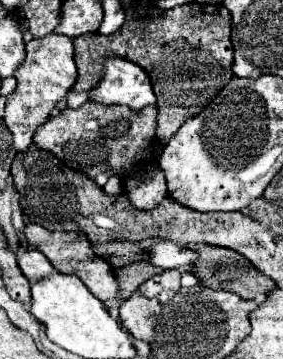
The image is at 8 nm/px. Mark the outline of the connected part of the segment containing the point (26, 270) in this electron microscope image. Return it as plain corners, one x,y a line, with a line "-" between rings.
29,247
29,249
21,251
21,253
17,253
17,263
19,263
23,275
31,283
35,283
37,279
49,277
55,271
55,267
47,261
47,257
41,255
41,251
35,251
35,247

